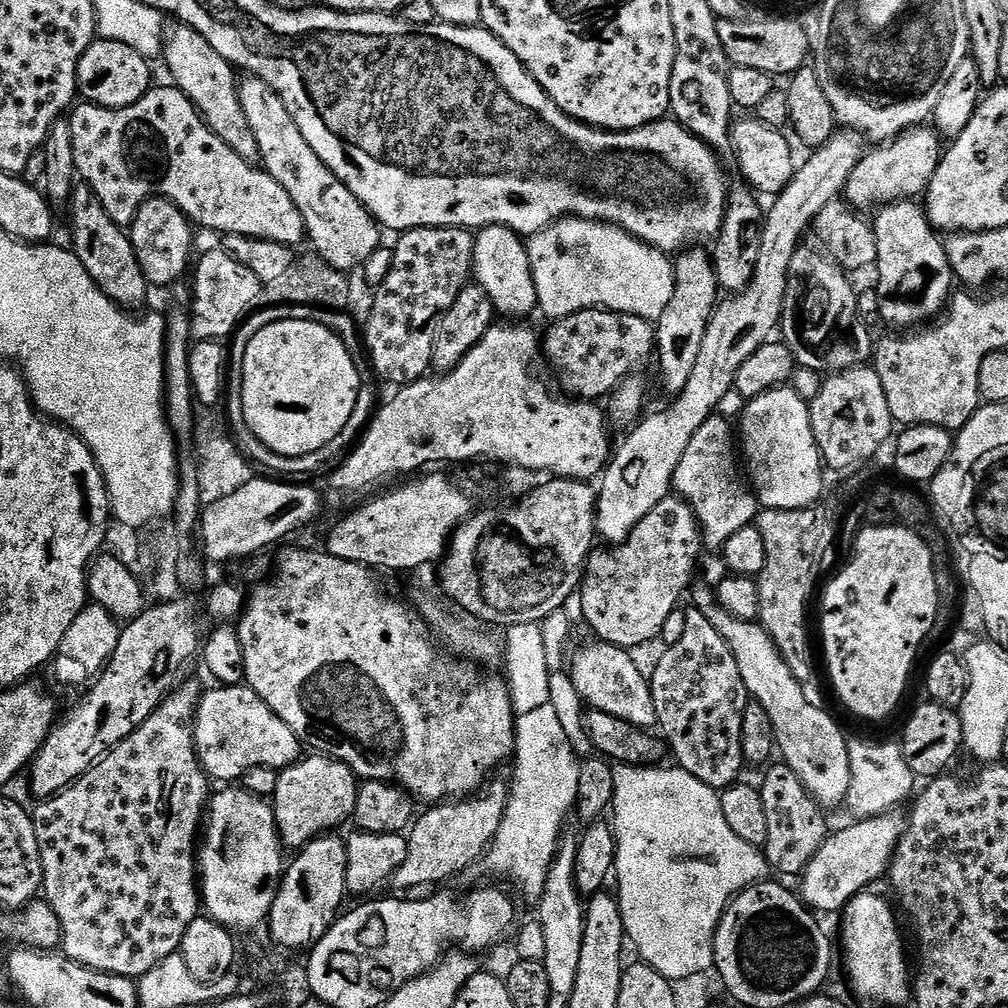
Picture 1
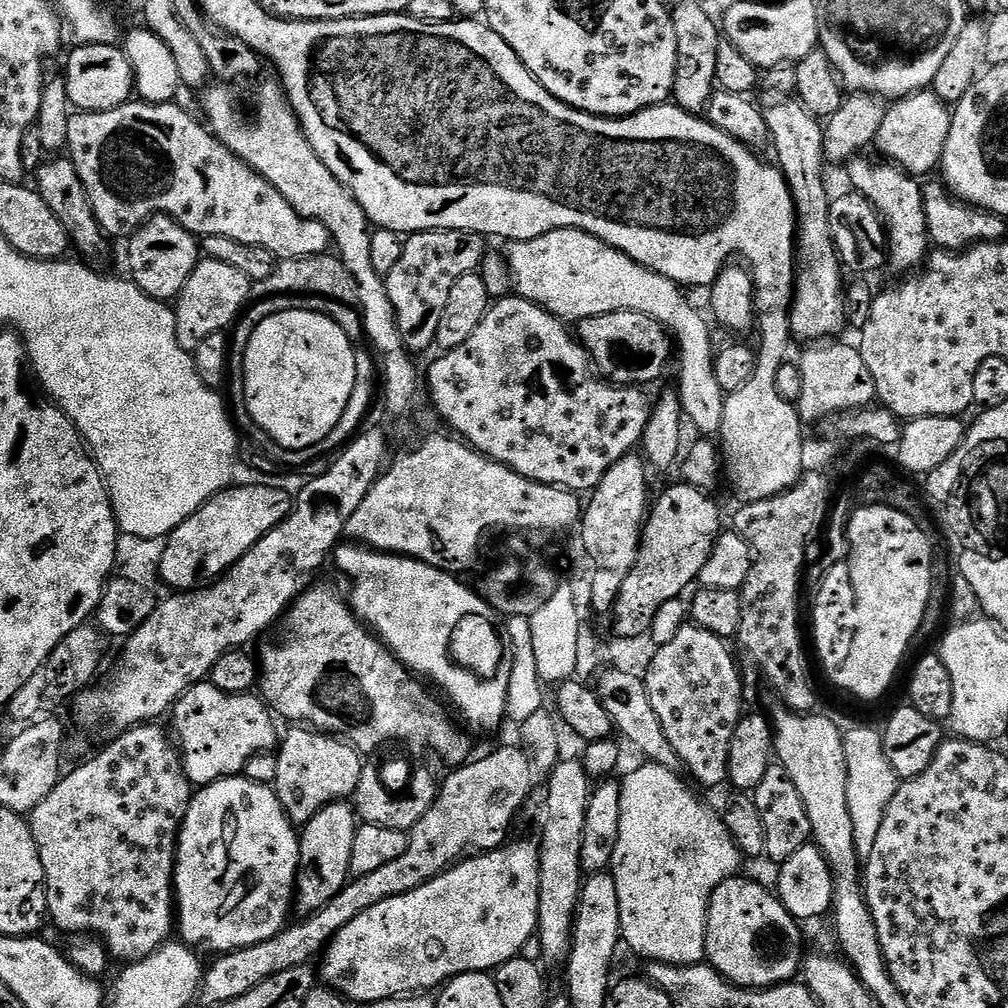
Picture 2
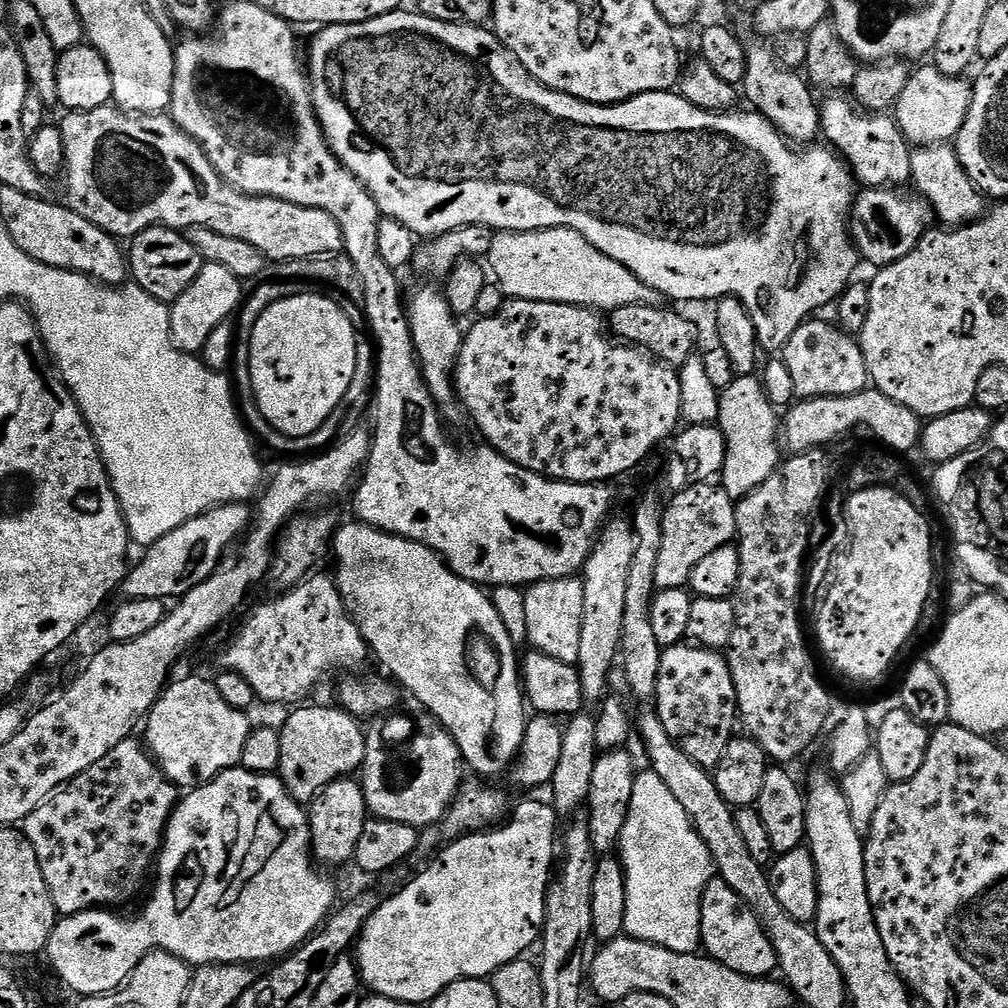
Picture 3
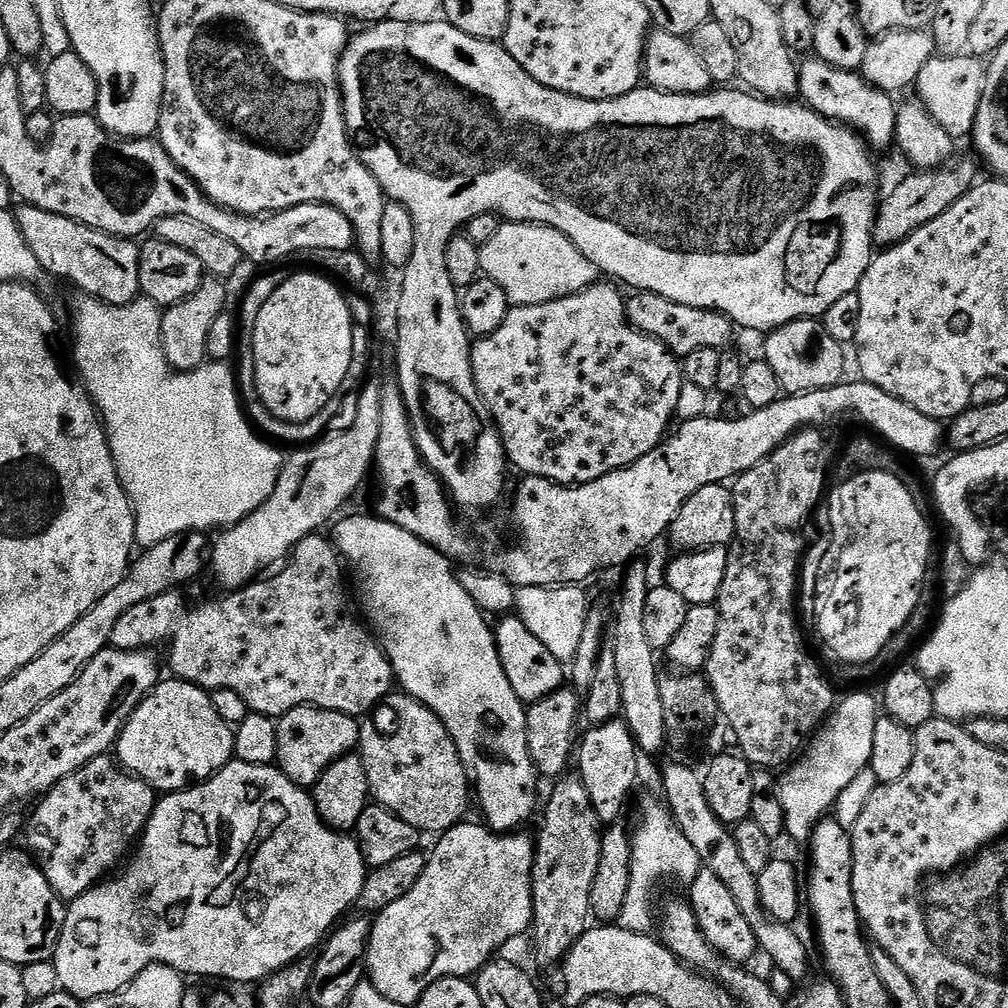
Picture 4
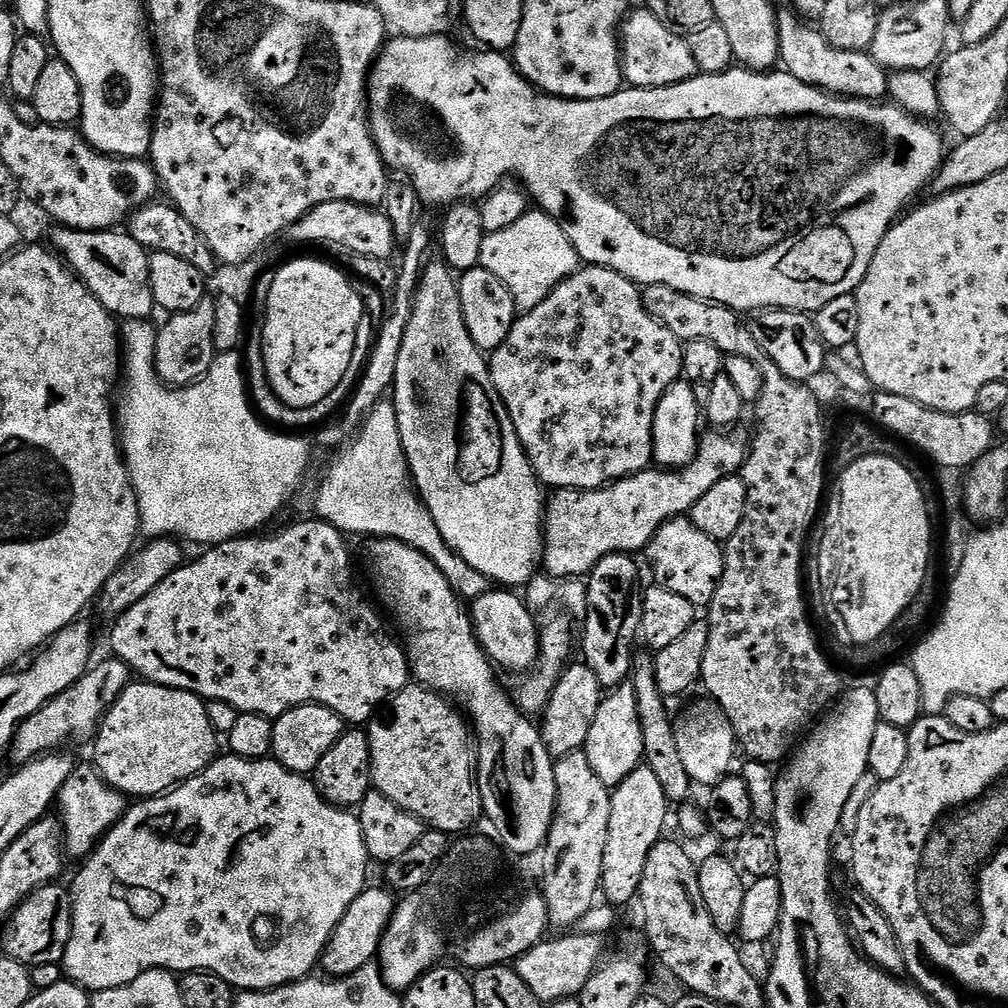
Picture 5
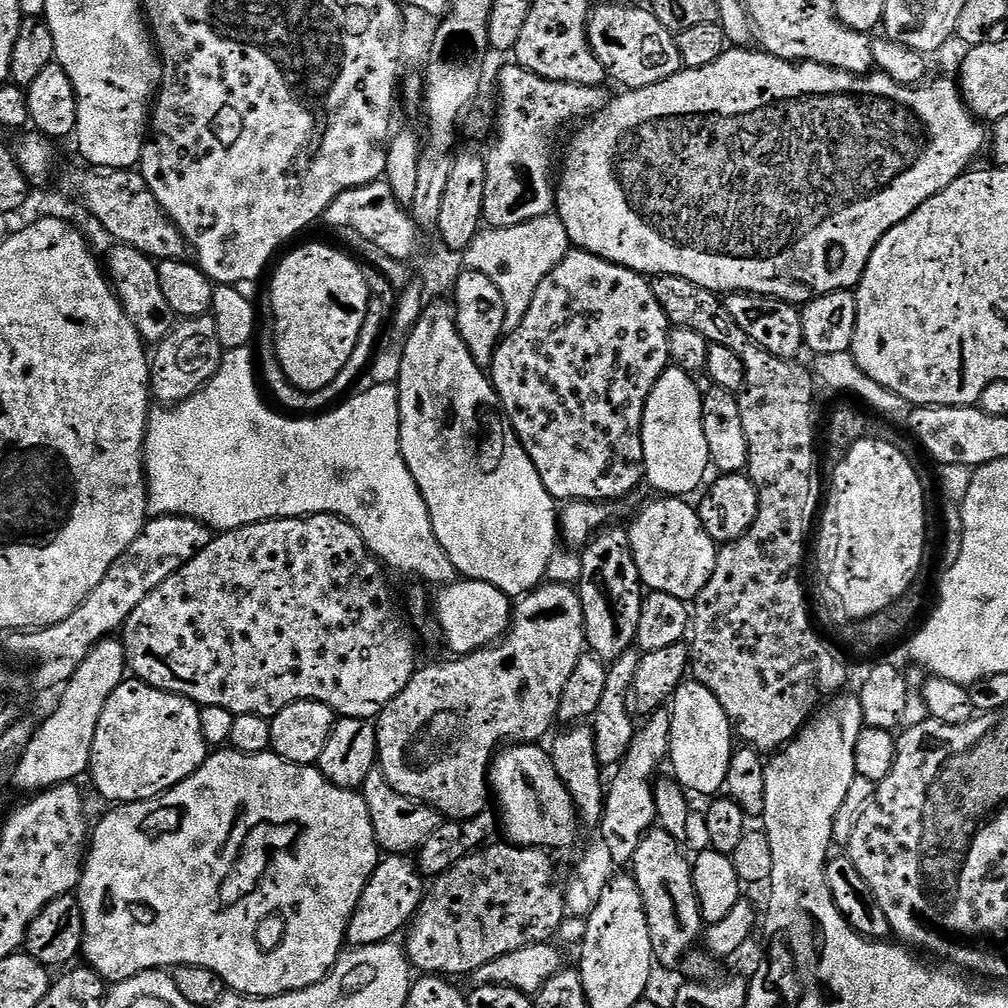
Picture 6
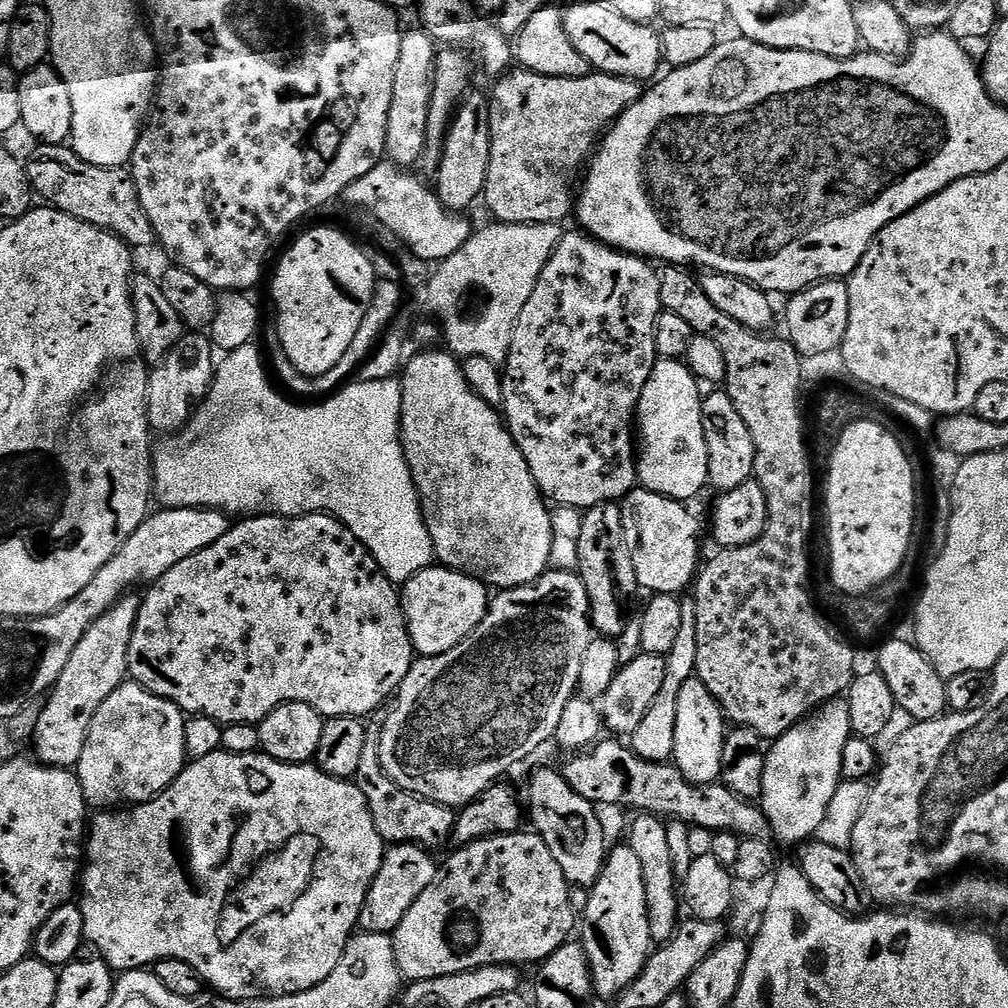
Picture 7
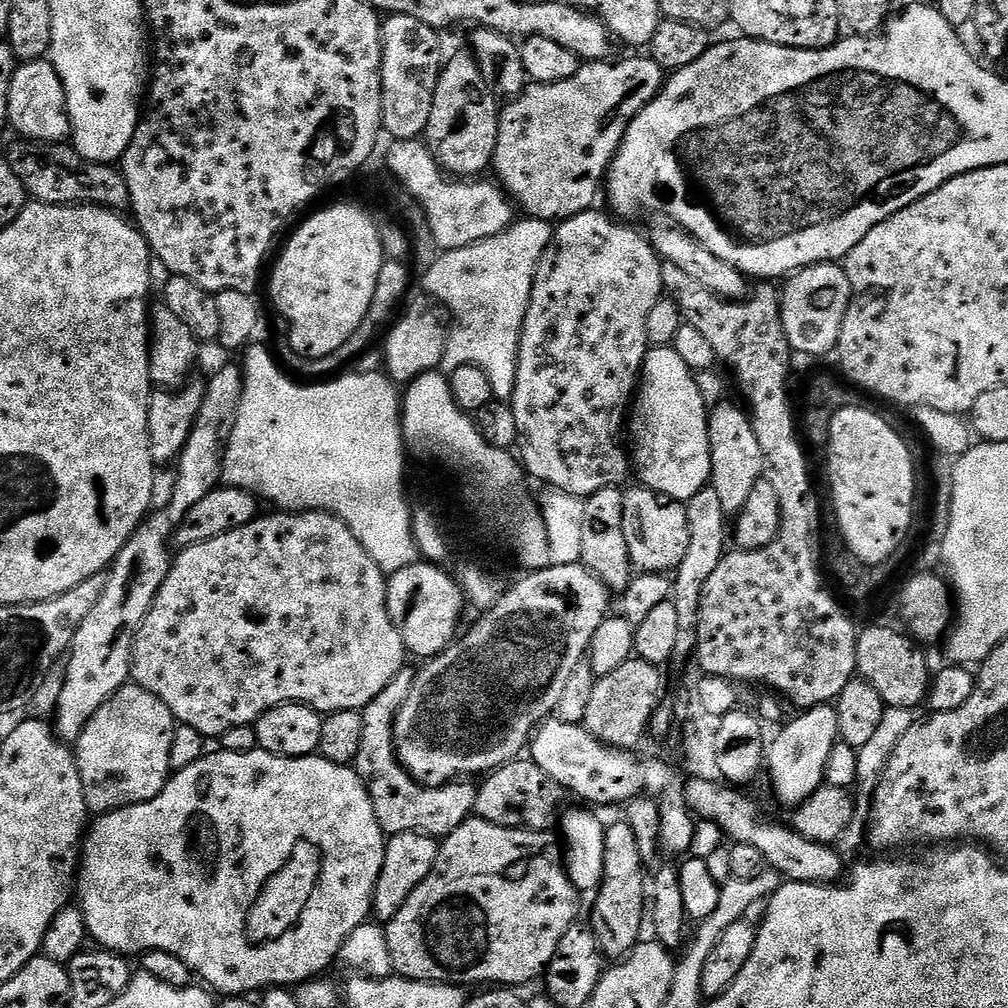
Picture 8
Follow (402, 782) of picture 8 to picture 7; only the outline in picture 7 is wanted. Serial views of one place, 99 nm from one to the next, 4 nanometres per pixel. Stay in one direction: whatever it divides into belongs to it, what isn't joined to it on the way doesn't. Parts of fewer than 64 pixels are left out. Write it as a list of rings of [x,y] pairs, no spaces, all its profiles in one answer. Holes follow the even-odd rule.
[[[368,739],[365,749],[362,750],[362,762],[358,762],[354,783],[358,790],[362,790],[370,806],[374,830],[378,830],[385,845],[419,844],[421,848],[436,850],[439,844],[447,845],[451,841],[458,815],[457,809],[444,808],[395,784],[384,772],[380,761],[380,746],[375,739]]]

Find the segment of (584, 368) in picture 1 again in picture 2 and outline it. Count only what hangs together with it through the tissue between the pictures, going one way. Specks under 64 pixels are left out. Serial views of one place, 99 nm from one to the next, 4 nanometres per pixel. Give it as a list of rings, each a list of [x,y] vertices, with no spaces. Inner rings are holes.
[[[634,310],[594,314],[594,318],[579,321],[574,332],[580,345],[592,357],[597,373],[617,386],[649,386],[667,370],[672,352],[674,356],[669,329],[650,318],[650,314],[638,314]]]

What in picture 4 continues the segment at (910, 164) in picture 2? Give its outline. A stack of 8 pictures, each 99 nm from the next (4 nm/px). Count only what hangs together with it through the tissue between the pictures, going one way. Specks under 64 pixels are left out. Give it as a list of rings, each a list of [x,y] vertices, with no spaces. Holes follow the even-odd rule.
[[[971,54],[959,56],[933,55],[926,66],[922,66],[922,74],[918,74],[914,85],[919,103],[944,127],[954,138],[971,137],[974,120],[979,112],[984,93],[986,68],[977,57]]]

